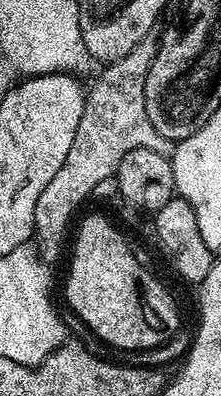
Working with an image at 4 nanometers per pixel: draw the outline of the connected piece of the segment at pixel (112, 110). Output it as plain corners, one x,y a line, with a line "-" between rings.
152,37
138,41
126,57
107,64
92,87
90,83
87,88
82,121
78,121
78,133
74,133
70,153
66,153
62,169
54,173
54,181
46,185
35,205
34,235
37,240
40,238
39,253
45,260
59,257
72,215
82,201
93,194
96,186
115,176
118,165
122,165
122,157
126,157
130,149
154,149
154,153
171,156
173,140
162,137
158,129
150,125
150,117
146,113
146,73
150,73
156,45
157,40

